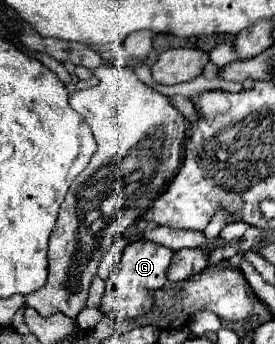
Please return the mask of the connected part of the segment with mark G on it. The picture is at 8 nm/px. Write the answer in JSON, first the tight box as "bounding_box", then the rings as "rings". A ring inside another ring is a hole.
{"bounding_box":[101,240,173,322],"rings":[[[143,240],[143,242],[127,244],[119,266],[111,273],[109,280],[105,281],[101,312],[115,318],[117,322],[125,322],[127,318],[135,318],[149,312],[149,308],[153,306],[149,290],[161,288],[167,282],[167,268],[171,264],[171,256],[173,256],[173,250],[157,242]]]}

